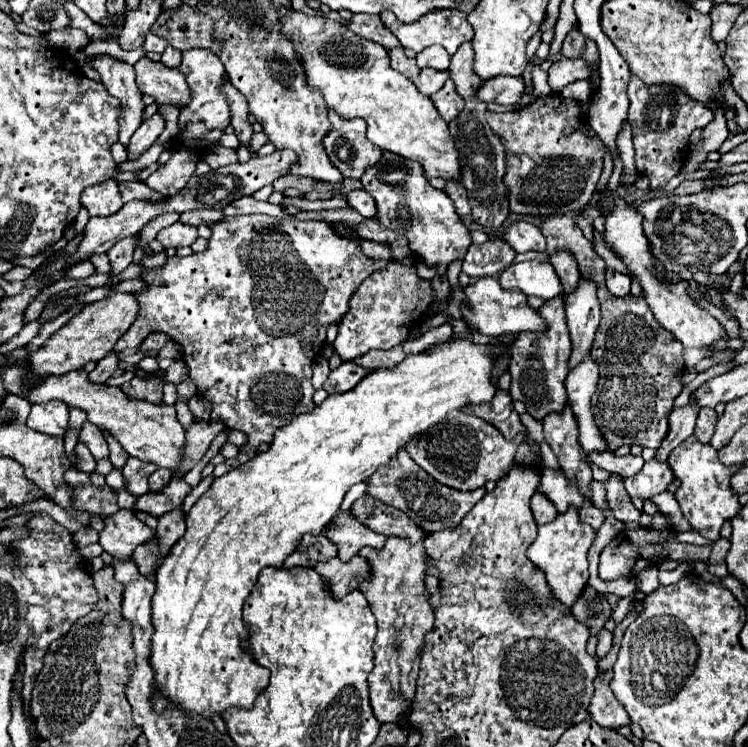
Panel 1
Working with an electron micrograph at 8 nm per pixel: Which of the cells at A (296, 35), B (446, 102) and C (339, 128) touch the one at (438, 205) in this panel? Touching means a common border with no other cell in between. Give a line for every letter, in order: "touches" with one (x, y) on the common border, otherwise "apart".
A: touches (410, 160)
B: apart
C: touches (372, 165)

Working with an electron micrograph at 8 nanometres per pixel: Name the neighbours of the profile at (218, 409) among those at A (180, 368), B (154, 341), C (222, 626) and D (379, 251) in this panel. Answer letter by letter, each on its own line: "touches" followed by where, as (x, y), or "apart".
A: touches (186, 366)
B: touches (154, 333)
C: touches (289, 422)
D: touches (369, 258)

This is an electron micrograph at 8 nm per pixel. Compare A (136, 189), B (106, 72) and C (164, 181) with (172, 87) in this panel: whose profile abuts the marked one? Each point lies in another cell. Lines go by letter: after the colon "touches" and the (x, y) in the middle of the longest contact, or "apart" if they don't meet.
A: apart
B: touches (135, 81)
C: touches (186, 84)

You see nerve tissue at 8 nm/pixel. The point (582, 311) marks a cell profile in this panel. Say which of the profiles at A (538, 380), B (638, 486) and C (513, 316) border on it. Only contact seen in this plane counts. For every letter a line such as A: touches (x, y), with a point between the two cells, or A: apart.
A: touches (569, 334)
B: apart
C: apart

